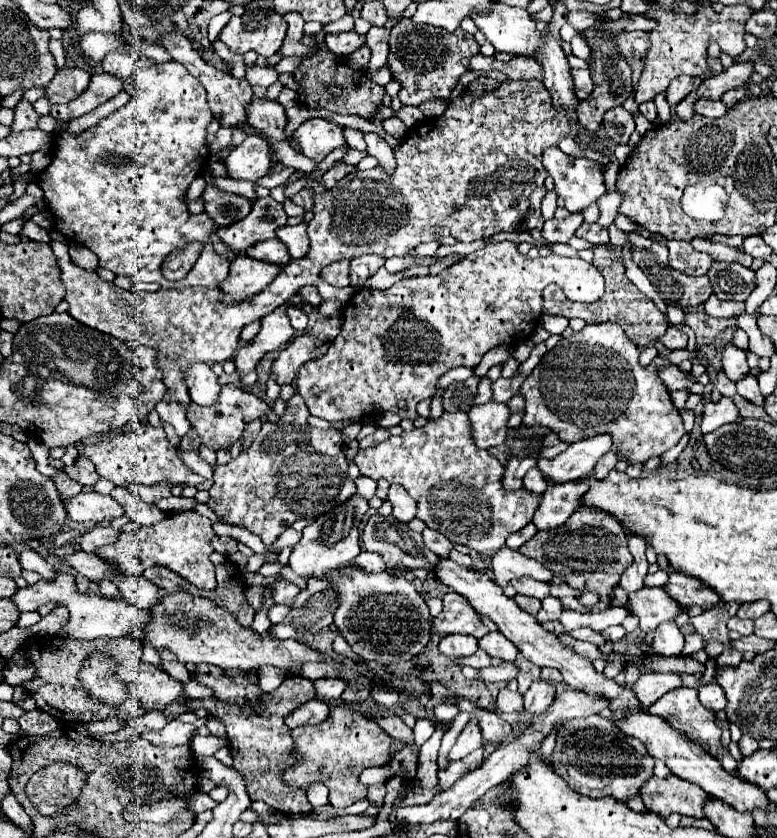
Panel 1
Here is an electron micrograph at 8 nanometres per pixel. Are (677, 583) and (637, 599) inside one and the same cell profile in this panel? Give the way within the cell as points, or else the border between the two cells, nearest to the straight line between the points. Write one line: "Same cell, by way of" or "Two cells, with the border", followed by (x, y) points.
Two cells, with the border (663, 588), (668, 593), (668, 596), (670, 596), (670, 598), (673, 598), (678, 604), (680, 604), (680, 606), (683, 609)

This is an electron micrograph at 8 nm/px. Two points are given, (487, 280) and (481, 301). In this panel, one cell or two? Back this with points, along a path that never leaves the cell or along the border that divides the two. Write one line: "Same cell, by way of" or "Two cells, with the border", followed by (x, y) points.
Same cell, by way of (479, 287)

